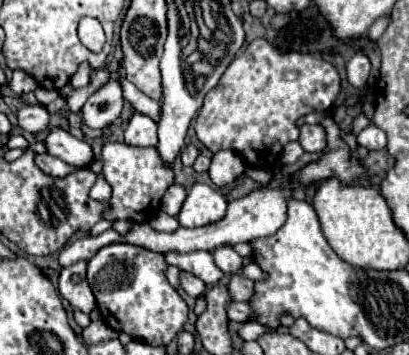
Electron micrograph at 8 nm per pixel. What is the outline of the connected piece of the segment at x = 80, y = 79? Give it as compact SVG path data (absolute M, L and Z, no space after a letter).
M83 62L79 68L77 68L77 72L73 74L73 78L71 78L71 86L73 88L83 88L83 86L87 86L89 84L89 80L91 80L91 66L87 64L87 62Z

